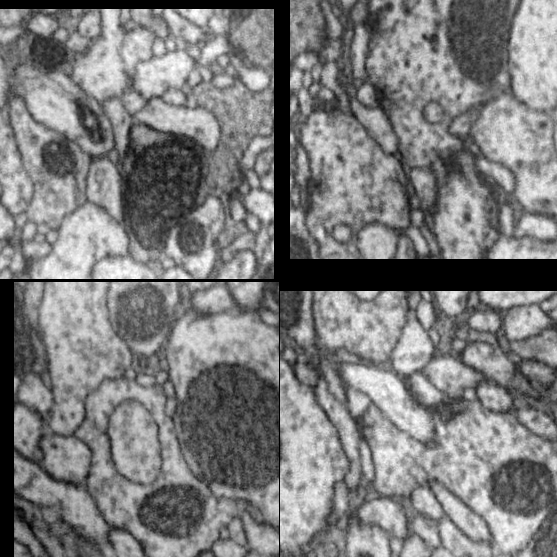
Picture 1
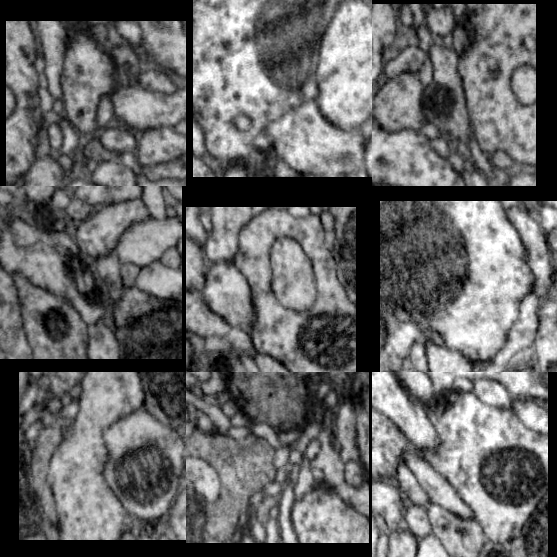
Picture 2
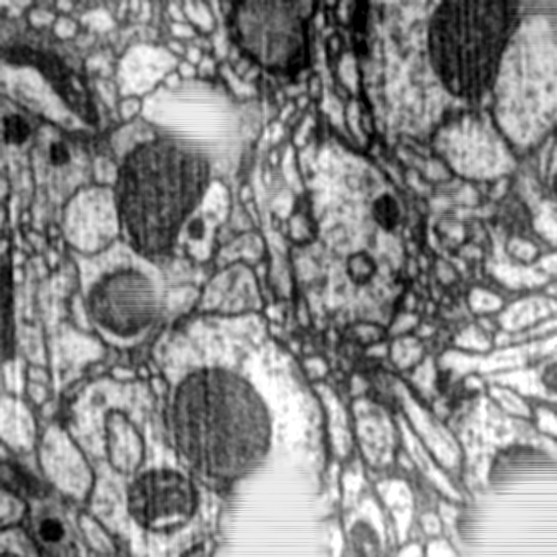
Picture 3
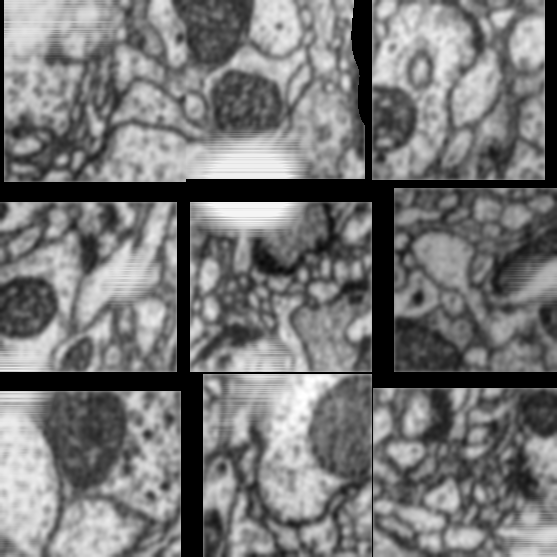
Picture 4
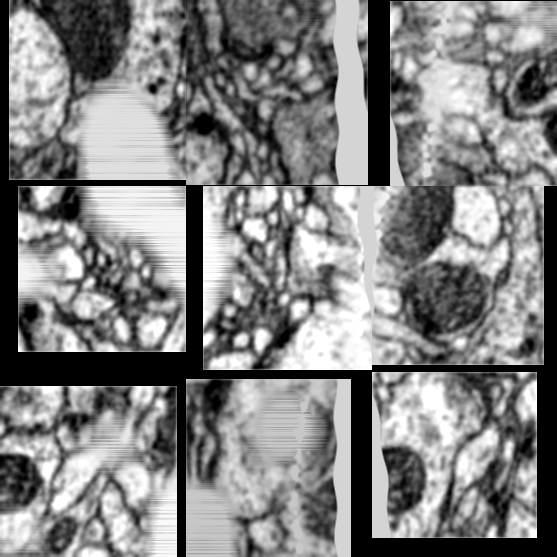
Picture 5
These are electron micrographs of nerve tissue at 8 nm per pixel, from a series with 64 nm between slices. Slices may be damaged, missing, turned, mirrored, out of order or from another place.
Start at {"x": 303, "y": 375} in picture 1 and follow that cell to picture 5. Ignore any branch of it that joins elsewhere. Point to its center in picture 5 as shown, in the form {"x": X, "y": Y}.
{"x": 239, "y": 364}

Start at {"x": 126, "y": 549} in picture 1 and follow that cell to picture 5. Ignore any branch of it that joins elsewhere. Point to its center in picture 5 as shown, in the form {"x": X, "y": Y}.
{"x": 465, "y": 510}

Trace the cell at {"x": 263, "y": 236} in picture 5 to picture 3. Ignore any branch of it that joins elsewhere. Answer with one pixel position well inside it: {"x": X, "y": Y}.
{"x": 301, "y": 229}

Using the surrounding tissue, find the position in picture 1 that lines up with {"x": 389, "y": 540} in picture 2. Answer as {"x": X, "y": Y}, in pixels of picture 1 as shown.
{"x": 400, "y": 552}

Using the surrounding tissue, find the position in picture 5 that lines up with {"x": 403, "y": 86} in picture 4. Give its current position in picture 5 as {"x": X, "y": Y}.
{"x": 412, "y": 452}

